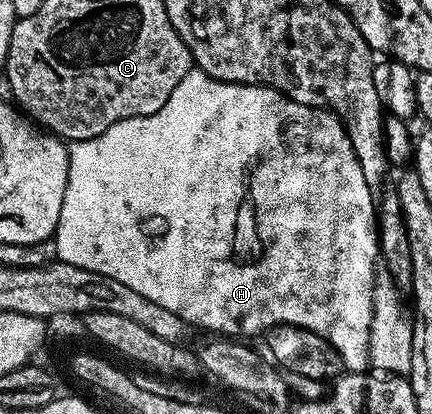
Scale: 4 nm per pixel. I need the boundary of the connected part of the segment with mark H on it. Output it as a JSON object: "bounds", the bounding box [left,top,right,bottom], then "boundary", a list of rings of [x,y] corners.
{"bounds":[53,69,413,376],"boundary":[[[192,69],[188,75],[181,77],[181,85],[177,85],[177,89],[173,89],[173,97],[169,97],[169,101],[165,101],[165,105],[161,105],[161,109],[157,109],[157,113],[114,123],[109,130],[97,137],[72,142],[67,152],[67,160],[69,161],[69,181],[65,185],[65,201],[61,201],[61,217],[53,236],[58,262],[77,265],[81,269],[89,269],[93,273],[105,273],[105,277],[113,277],[117,281],[129,285],[129,289],[133,289],[133,293],[141,293],[141,297],[149,297],[149,301],[163,306],[164,309],[169,309],[169,313],[177,313],[177,317],[181,317],[183,322],[192,328],[204,327],[205,330],[211,331],[207,333],[218,333],[223,337],[247,337],[243,335],[255,335],[258,331],[266,333],[277,323],[288,323],[290,327],[309,329],[313,333],[317,333],[317,337],[329,341],[329,345],[333,345],[333,349],[337,349],[337,353],[343,358],[344,366],[348,372],[366,372],[370,368],[367,367],[370,363],[376,367],[372,368],[379,373],[406,376],[410,372],[413,323],[408,312],[407,315],[403,312],[403,303],[399,300],[400,288],[395,286],[394,279],[387,272],[387,266],[383,264],[383,255],[379,251],[379,229],[375,222],[373,197],[369,197],[369,185],[361,173],[357,153],[353,153],[353,145],[345,133],[343,123],[332,111],[325,107],[301,105],[297,101],[285,97],[280,91],[273,90],[272,87],[265,87],[258,83],[226,83],[220,79],[209,77],[204,71]]]}

